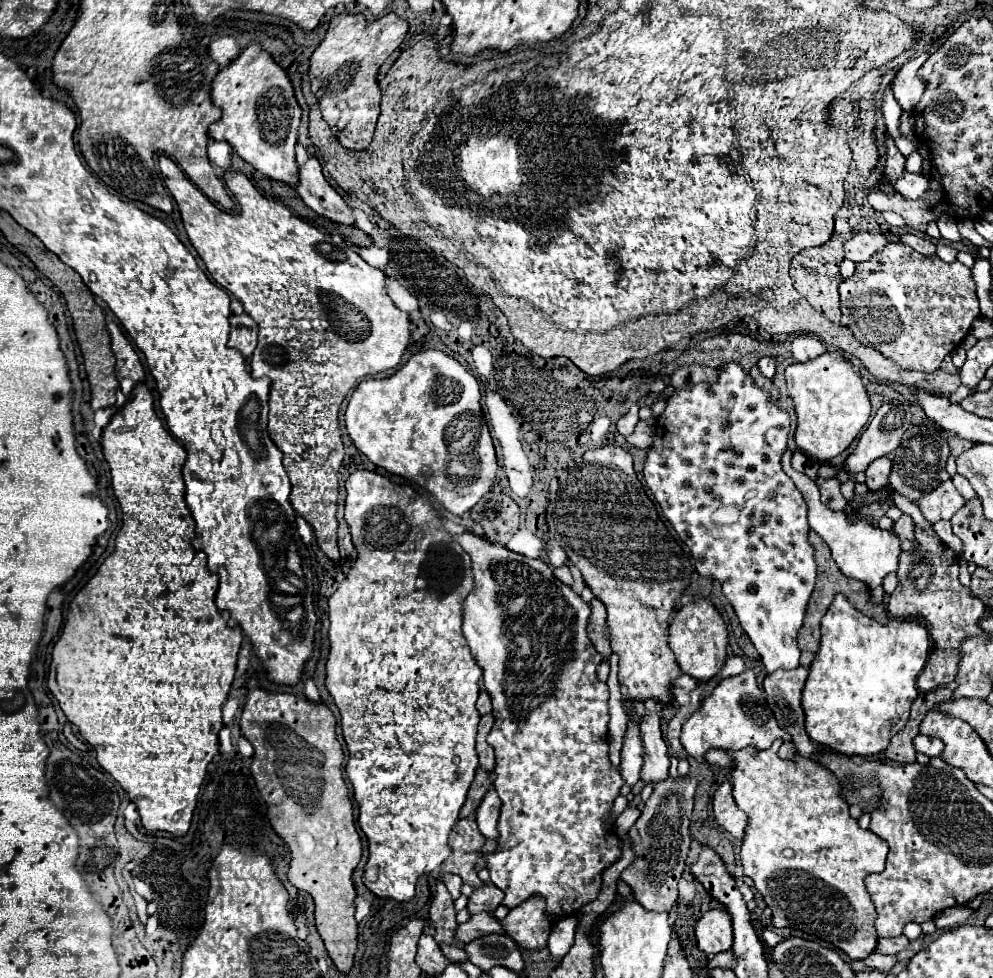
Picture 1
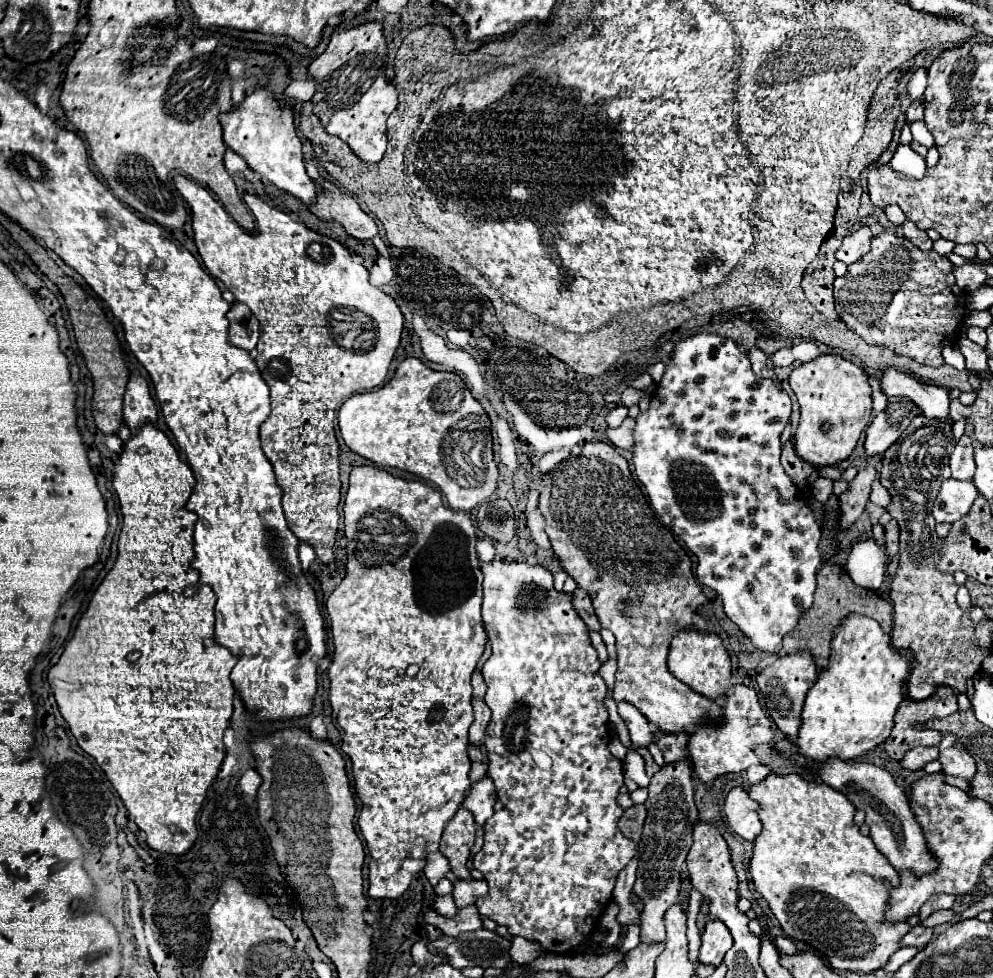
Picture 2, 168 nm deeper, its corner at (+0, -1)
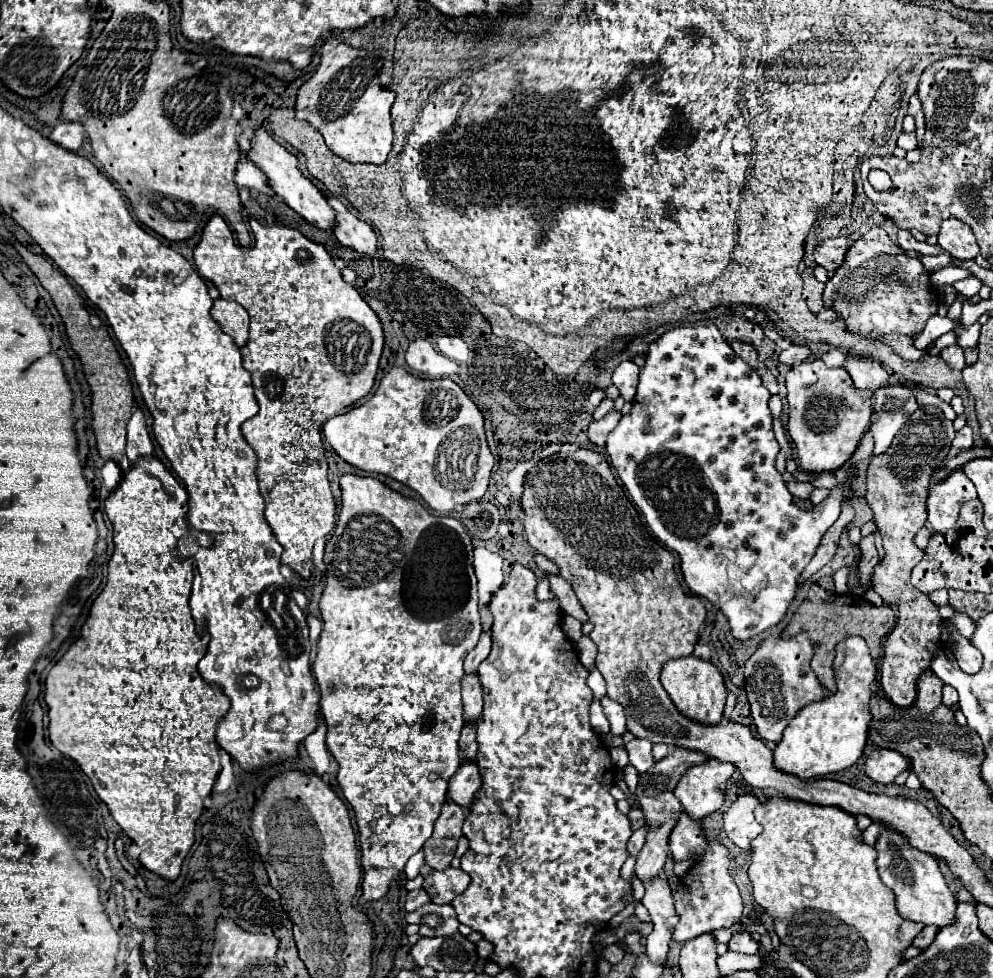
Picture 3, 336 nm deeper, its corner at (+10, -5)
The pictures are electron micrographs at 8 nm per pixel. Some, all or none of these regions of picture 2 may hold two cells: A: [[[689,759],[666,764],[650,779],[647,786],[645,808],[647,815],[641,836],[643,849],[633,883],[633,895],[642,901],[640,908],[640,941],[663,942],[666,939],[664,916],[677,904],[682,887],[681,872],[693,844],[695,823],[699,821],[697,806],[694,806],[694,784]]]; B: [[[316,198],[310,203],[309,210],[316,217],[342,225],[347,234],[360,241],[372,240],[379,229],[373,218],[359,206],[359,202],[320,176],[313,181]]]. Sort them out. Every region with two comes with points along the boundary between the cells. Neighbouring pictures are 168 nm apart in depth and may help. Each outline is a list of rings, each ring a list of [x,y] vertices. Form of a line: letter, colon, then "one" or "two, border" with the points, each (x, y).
A: one
B: one

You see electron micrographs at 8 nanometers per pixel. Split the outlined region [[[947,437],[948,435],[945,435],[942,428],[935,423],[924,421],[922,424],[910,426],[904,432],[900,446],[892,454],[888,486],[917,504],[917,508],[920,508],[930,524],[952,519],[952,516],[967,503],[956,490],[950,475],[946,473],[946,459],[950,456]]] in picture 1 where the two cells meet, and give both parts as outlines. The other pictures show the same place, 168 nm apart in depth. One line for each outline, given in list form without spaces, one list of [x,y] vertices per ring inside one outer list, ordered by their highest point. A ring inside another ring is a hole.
[[[924,421],[922,424],[910,426],[902,436],[900,446],[892,454],[892,469],[888,479],[891,490],[917,504],[918,500],[934,491],[938,485],[951,480],[946,473],[946,459],[950,456],[947,437],[942,428],[933,422]]]
[[[952,480],[938,485],[934,491],[924,495],[917,502],[917,508],[920,508],[922,515],[930,524],[937,523],[940,520],[950,520],[959,509],[964,507],[966,500],[962,494],[956,490]]]

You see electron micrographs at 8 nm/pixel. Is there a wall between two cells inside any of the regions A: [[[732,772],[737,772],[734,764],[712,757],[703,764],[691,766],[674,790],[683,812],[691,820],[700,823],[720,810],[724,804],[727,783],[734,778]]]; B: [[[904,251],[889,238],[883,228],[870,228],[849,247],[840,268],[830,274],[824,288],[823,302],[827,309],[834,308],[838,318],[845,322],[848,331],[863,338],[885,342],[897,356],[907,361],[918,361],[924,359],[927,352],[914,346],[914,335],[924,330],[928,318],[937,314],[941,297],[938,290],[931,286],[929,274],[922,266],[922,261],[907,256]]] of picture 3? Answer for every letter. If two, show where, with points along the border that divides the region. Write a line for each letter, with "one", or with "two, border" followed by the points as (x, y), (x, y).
A: one
B: one

